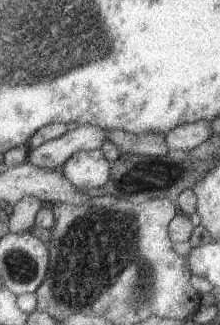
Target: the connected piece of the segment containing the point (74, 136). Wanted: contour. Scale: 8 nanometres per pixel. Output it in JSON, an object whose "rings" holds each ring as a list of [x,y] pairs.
{"rings":[[[92,124],[79,125],[59,138],[29,148],[25,161],[43,170],[59,170],[73,153],[99,149],[105,139],[104,132]]]}

